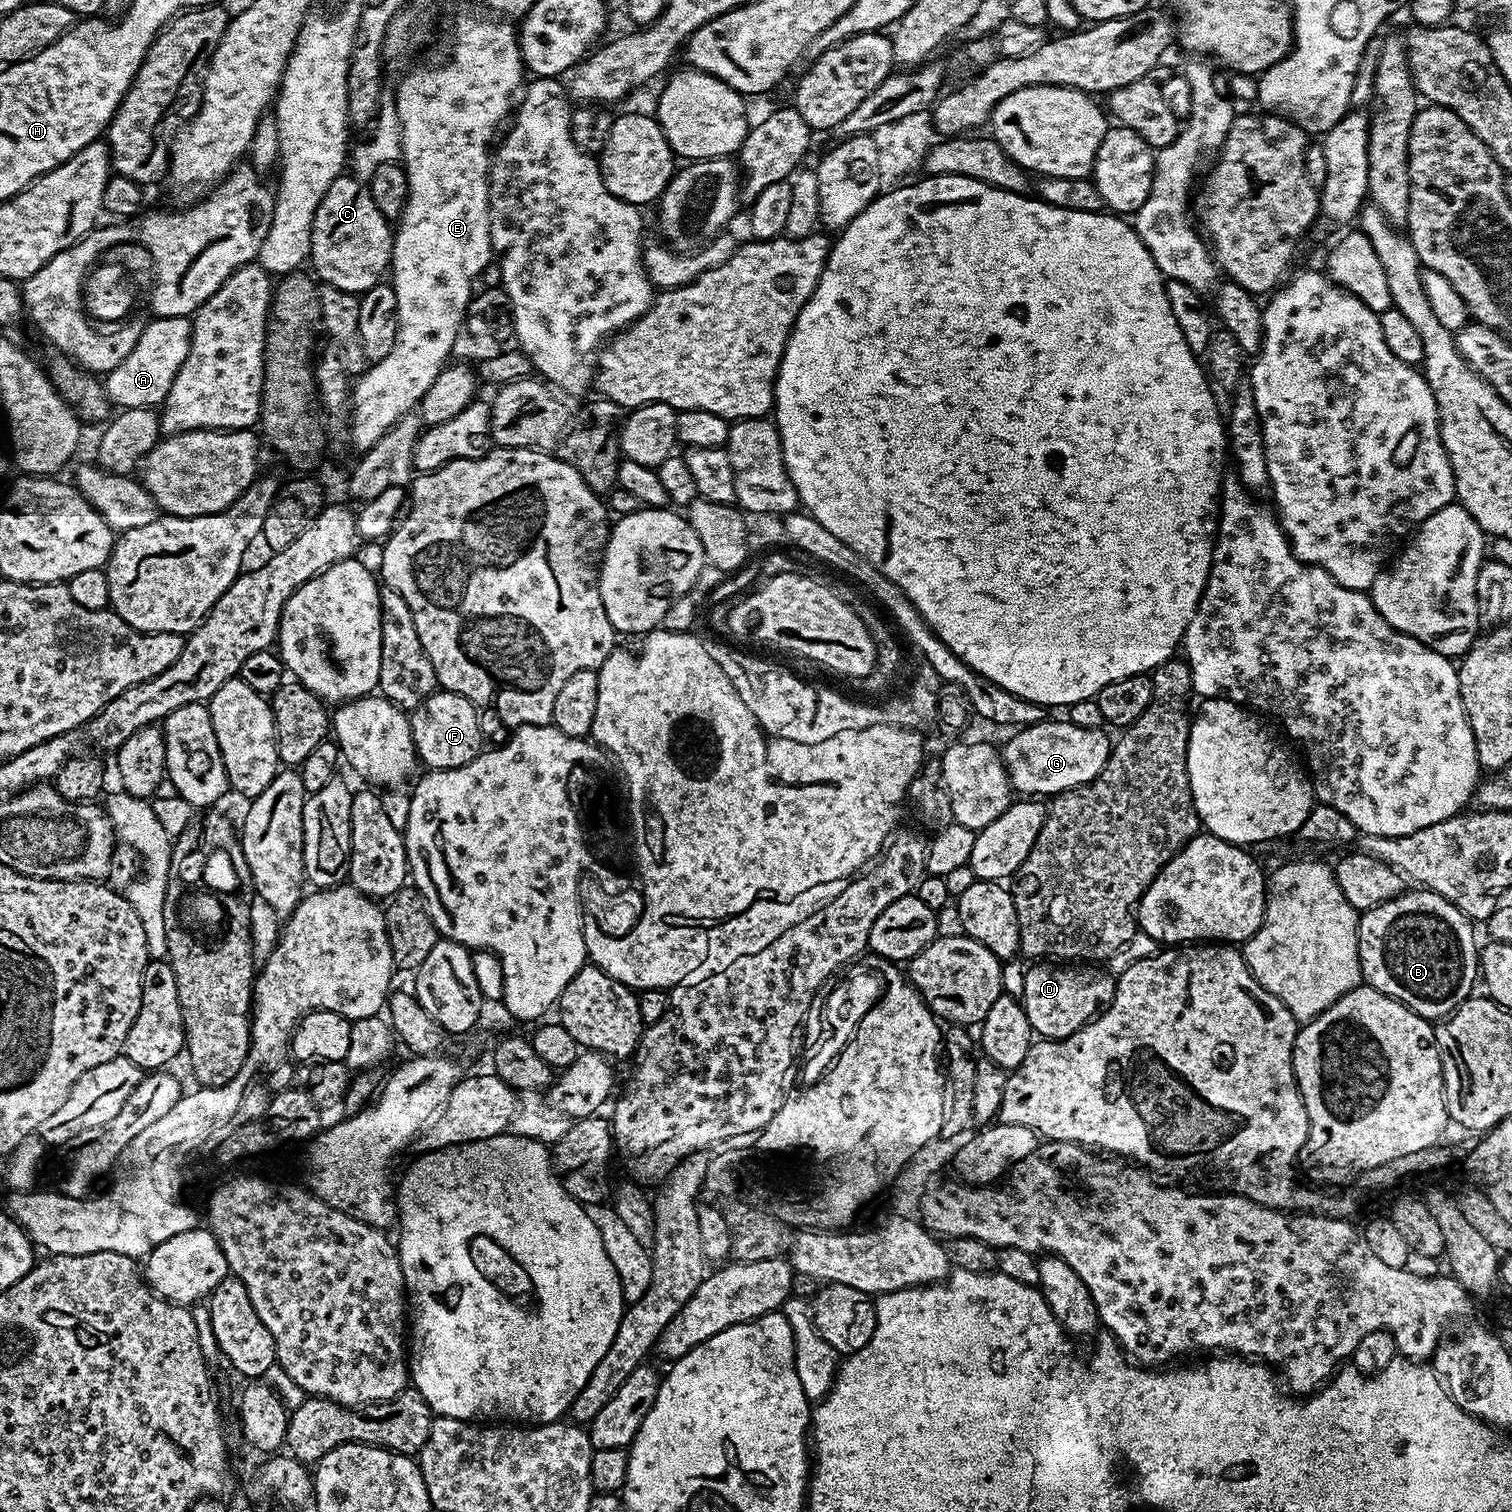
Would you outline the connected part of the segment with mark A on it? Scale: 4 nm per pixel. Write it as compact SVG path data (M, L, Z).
M168 314L163 317L151 319L145 325L144 332L131 354L113 371L107 373L104 389L111 403L121 409L149 408L161 405L165 397L169 394L174 378L177 377L178 370L182 368L186 358L189 356L189 348L192 346L193 329L193 321L187 316Z

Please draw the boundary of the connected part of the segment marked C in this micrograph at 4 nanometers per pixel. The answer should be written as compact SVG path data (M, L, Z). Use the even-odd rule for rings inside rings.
M342 174L326 190L312 223L312 255L310 264L316 267L315 275L329 288L343 292L363 294L385 279L392 263L394 228L390 220L378 210L369 185L352 174Z

